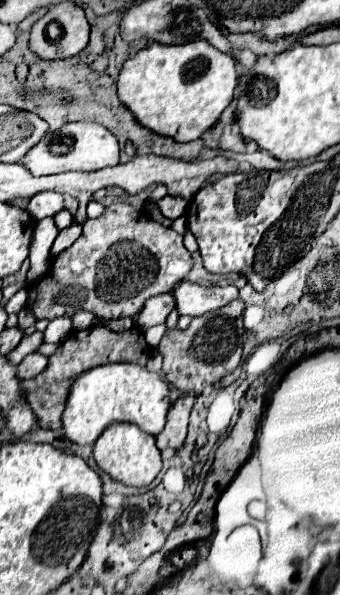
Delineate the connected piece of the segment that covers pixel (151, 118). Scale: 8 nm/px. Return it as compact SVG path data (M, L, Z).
M206 40L178 44L178 46L148 42L134 56L124 60L116 82L120 102L134 114L134 118L154 134L168 136L176 142L198 140L206 130L210 130L224 112L224 108L232 102L236 84L238 84L238 72L234 68L232 56L216 50Z

